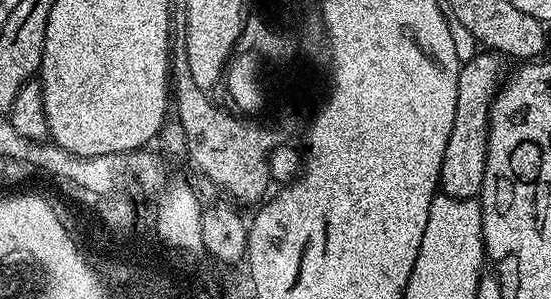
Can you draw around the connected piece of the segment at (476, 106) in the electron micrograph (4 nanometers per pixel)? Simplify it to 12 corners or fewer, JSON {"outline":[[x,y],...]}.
{"outline":[[500,55],[461,65],[440,191],[480,197]]}

